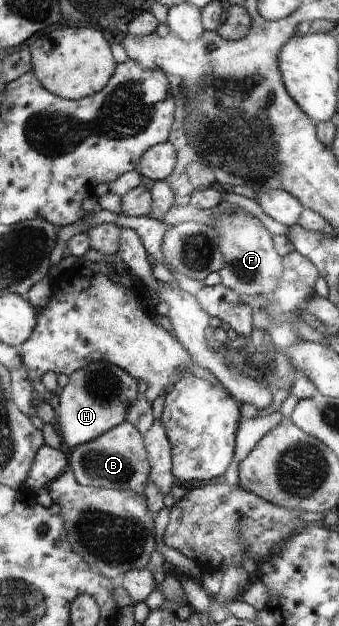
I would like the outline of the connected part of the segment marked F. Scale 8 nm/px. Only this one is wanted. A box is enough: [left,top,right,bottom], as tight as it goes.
[219,208,284,296]

